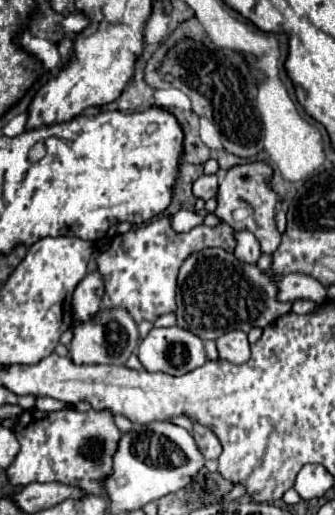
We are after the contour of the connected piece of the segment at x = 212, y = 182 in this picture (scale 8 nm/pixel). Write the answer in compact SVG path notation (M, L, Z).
M200 175L196 181L194 181L194 195L198 199L212 199L216 197L218 193L218 177L216 175Z

